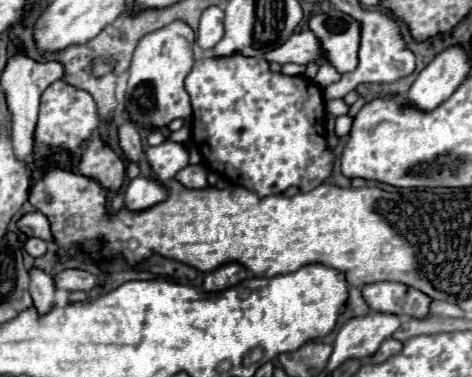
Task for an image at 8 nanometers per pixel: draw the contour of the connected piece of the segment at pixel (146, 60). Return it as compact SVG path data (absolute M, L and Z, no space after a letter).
M173 21L153 33L147 33L139 41L129 67L129 83L125 93L125 109L129 111L133 123L147 129L149 125L165 127L173 119L191 117L191 101L183 81L195 61L193 43L195 31L185 21Z

